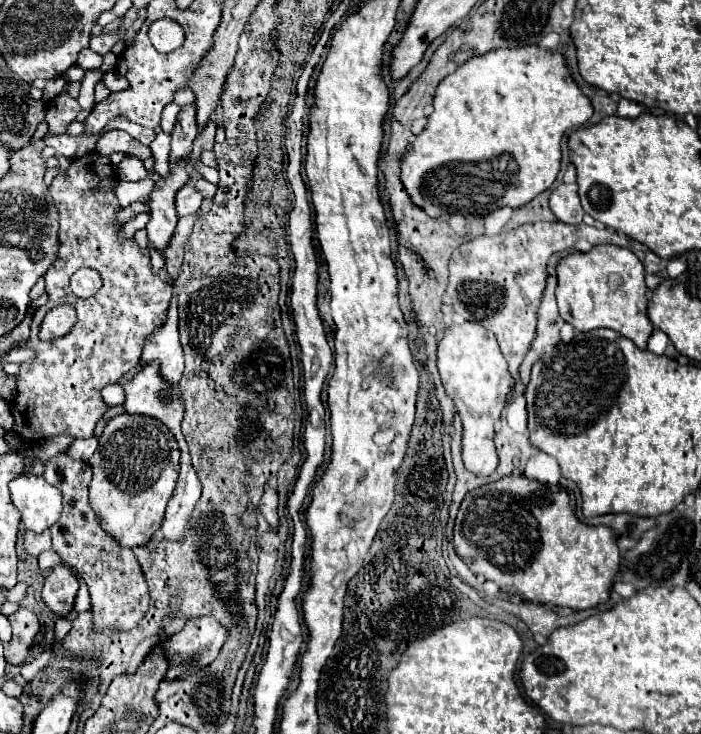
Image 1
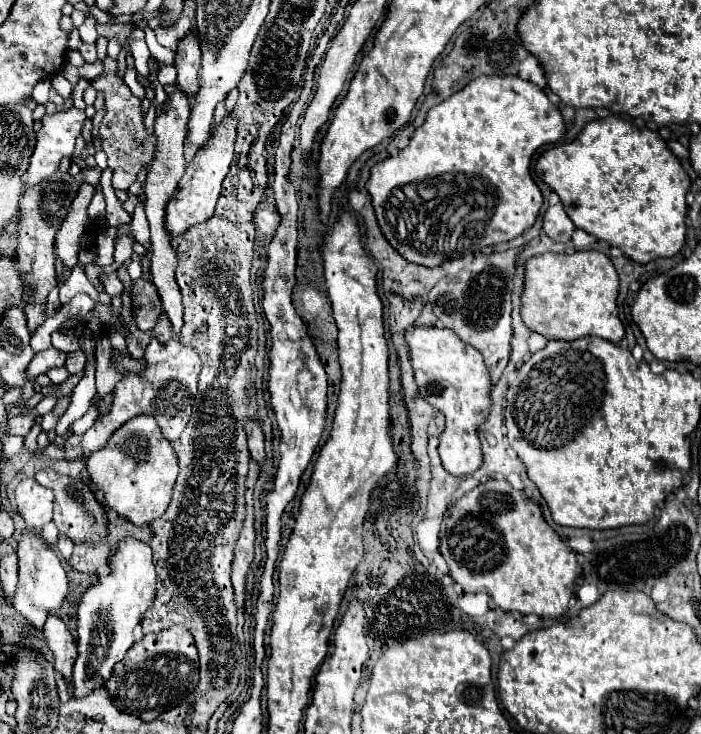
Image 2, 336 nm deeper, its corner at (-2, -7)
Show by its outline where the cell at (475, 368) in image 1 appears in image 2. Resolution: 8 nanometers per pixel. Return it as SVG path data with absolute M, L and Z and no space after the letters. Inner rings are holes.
M413 328L405 334L405 338L411 346L411 362L421 396L445 414L445 430L439 436L439 456L443 468L453 476L473 474L483 464L477 428L489 418L493 404L491 374L483 356L447 328Z

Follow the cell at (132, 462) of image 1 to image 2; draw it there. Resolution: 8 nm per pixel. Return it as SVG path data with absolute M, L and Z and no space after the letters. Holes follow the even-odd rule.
M143 414L117 428L105 448L89 456L87 472L93 488L101 492L107 508L115 510L135 526L143 526L151 524L151 520L163 516L167 510L179 466L177 454L173 452L171 442L163 438L155 418Z

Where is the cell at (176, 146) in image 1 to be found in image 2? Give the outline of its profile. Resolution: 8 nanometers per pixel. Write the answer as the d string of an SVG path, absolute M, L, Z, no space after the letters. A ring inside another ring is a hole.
M191 32L175 52L175 68L177 68L177 86L187 92L187 96L195 96L199 90L199 68L201 68L201 50L197 36Z

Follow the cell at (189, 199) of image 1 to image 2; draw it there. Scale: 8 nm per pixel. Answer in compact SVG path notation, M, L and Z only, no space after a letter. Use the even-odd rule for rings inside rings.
M227 116L215 130L213 130L213 138L195 154L195 158L187 164L187 170L183 174L183 178L179 180L177 192L175 196L169 200L167 204L167 230L171 232L171 236L177 236L181 232L185 232L187 228L191 228L193 224L199 224L203 220L207 220L213 212L215 212L215 204L221 192L221 182L229 172L229 164L233 160L233 142L235 142L235 118Z

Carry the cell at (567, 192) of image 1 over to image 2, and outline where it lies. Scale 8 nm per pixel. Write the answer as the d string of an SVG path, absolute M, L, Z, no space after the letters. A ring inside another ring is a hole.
M555 204L555 206L549 206L547 212L543 214L543 230L555 242L569 242L573 230L575 230L575 224L565 214L563 206Z

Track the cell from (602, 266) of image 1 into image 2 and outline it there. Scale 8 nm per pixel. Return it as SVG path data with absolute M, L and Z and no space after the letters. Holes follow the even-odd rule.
M577 250L573 254L547 252L525 262L523 288L523 322L553 340L577 340L583 336L599 336L619 344L625 336L625 326L619 318L619 276L609 260L599 250Z

